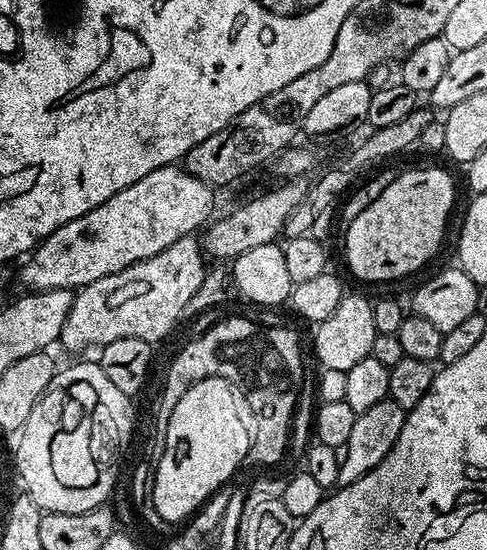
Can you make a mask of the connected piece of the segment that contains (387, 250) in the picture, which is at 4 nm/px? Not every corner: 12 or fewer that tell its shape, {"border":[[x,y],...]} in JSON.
{"border":[[445,169],[398,172],[348,222],[345,261],[393,281],[437,253]]}

